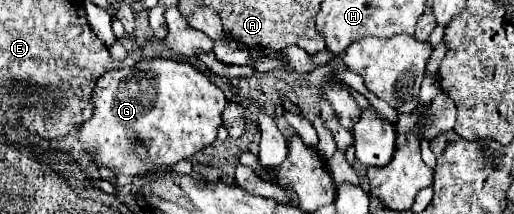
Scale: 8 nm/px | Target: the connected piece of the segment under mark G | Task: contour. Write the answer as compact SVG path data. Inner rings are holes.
M164 58L142 60L134 68L106 72L92 92L94 114L78 128L78 138L86 144L94 164L112 170L116 176L140 176L148 170L170 168L184 158L192 158L198 150L216 140L216 130L222 124L222 110L226 106L224 92L214 86L208 76L200 74L186 62L174 62ZM144 148L146 156L138 156L136 150Z

